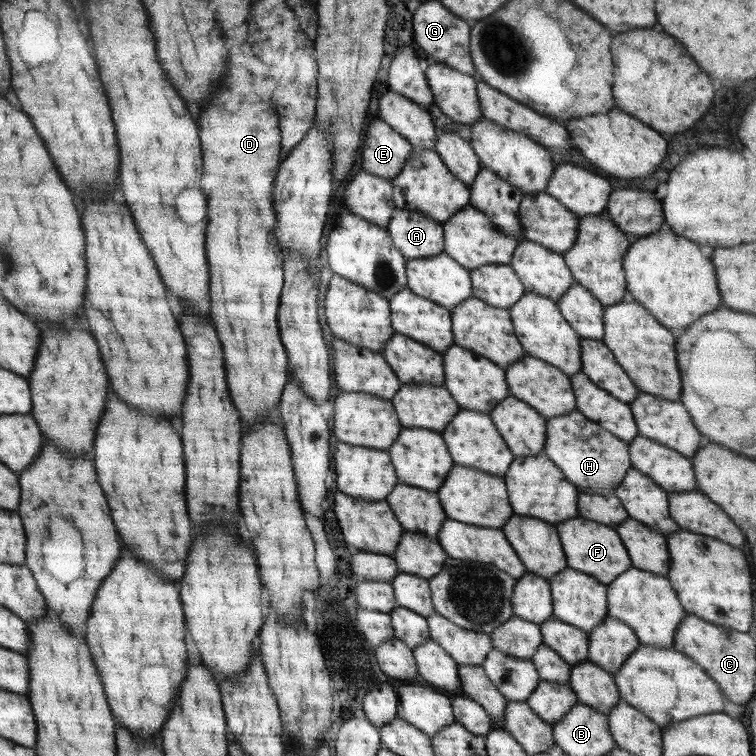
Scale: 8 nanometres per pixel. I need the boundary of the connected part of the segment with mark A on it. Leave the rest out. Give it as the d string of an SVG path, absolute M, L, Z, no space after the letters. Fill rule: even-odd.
M395 209L386 230L395 248L408 260L443 253L443 227L427 216Z

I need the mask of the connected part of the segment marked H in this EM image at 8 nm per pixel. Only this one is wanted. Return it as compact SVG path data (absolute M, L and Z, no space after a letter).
M577 410L546 420L542 453L561 470L567 482L587 494L614 495L630 467L628 443L590 422Z

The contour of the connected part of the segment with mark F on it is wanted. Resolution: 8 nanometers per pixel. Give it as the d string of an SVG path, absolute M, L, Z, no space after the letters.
M579 516L565 520L555 526L561 548L565 554L566 566L593 577L601 584L608 585L616 576L632 567L626 548L622 545L621 539L615 529L604 524L595 524L591 520L579 518Z

